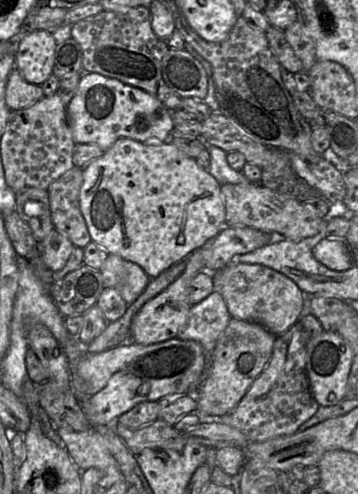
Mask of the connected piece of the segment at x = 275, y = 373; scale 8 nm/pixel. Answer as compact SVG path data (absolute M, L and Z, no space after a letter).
M298 321L288 331L277 336L273 354L263 372L230 413L231 416L221 419L221 422L246 434L250 442L263 442L297 433L299 426L310 419L320 406L311 392L302 330L303 326Z

